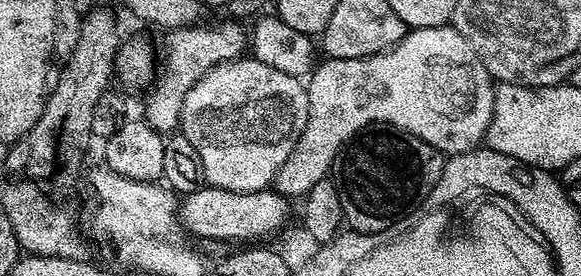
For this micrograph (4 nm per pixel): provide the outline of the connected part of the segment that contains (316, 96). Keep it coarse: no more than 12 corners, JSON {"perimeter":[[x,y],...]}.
{"perimeter":[[453,25],[327,57],[272,186],[302,200],[347,142],[395,126],[483,145],[496,83]]}

